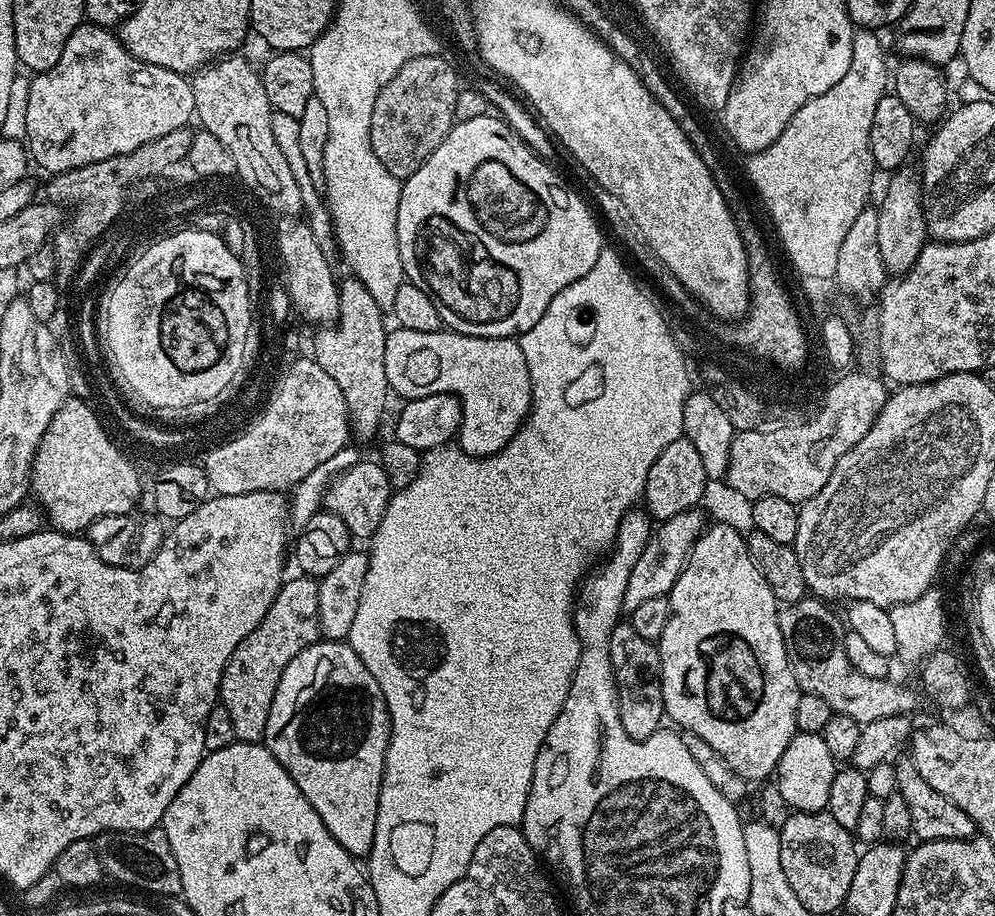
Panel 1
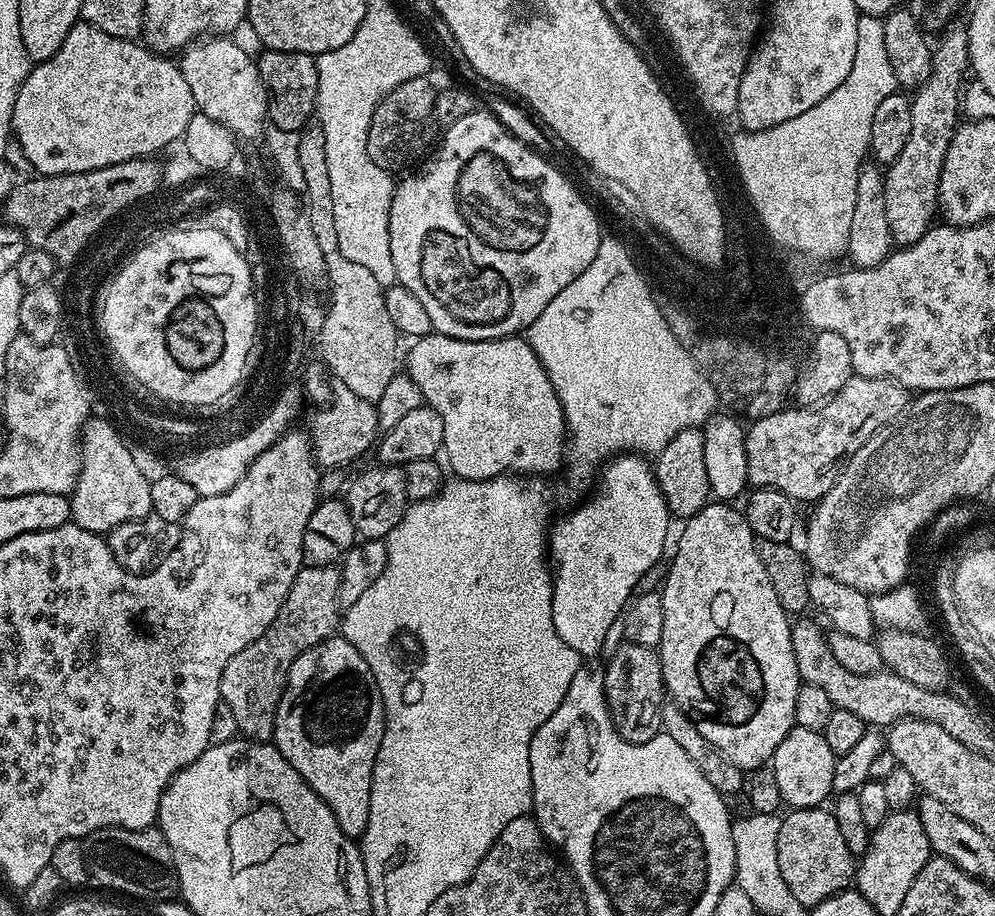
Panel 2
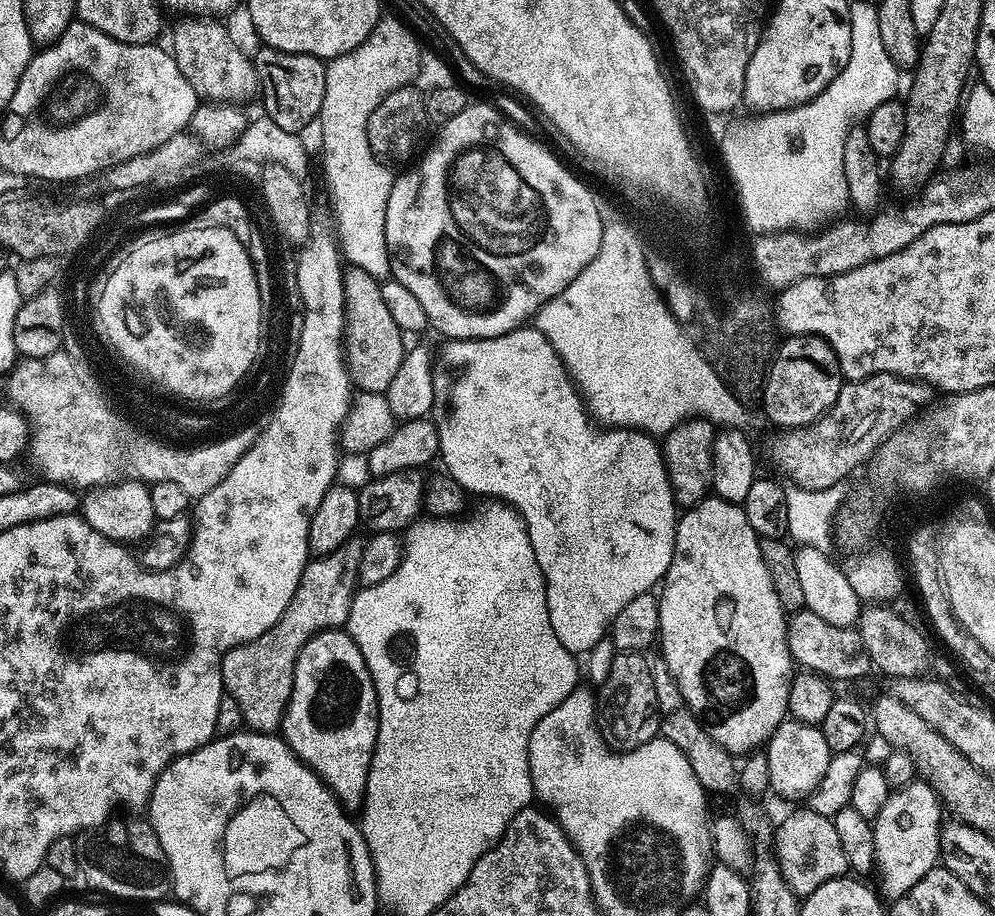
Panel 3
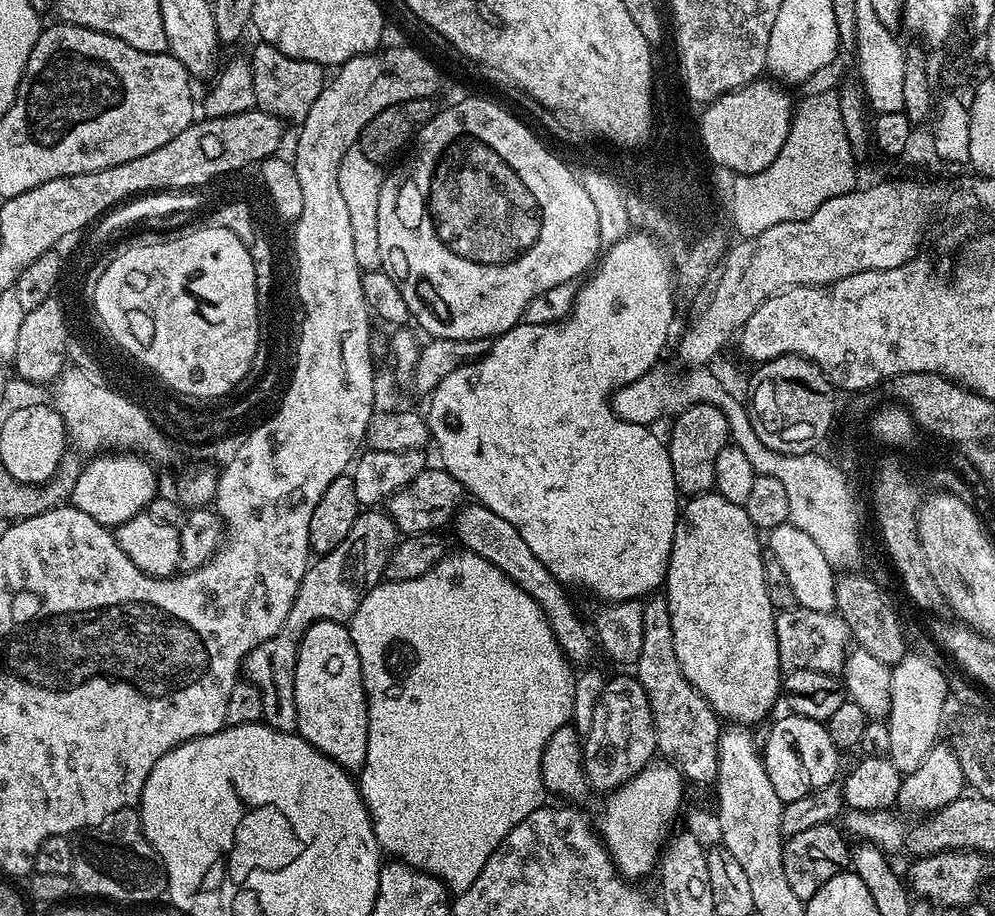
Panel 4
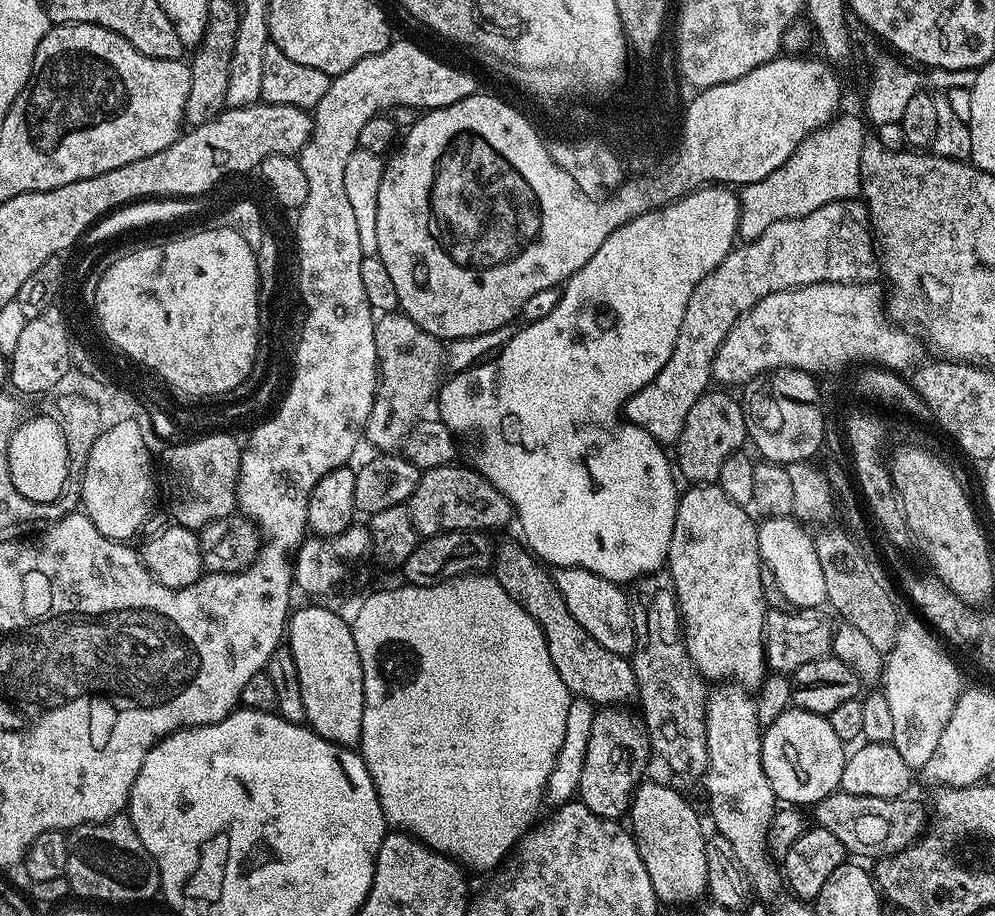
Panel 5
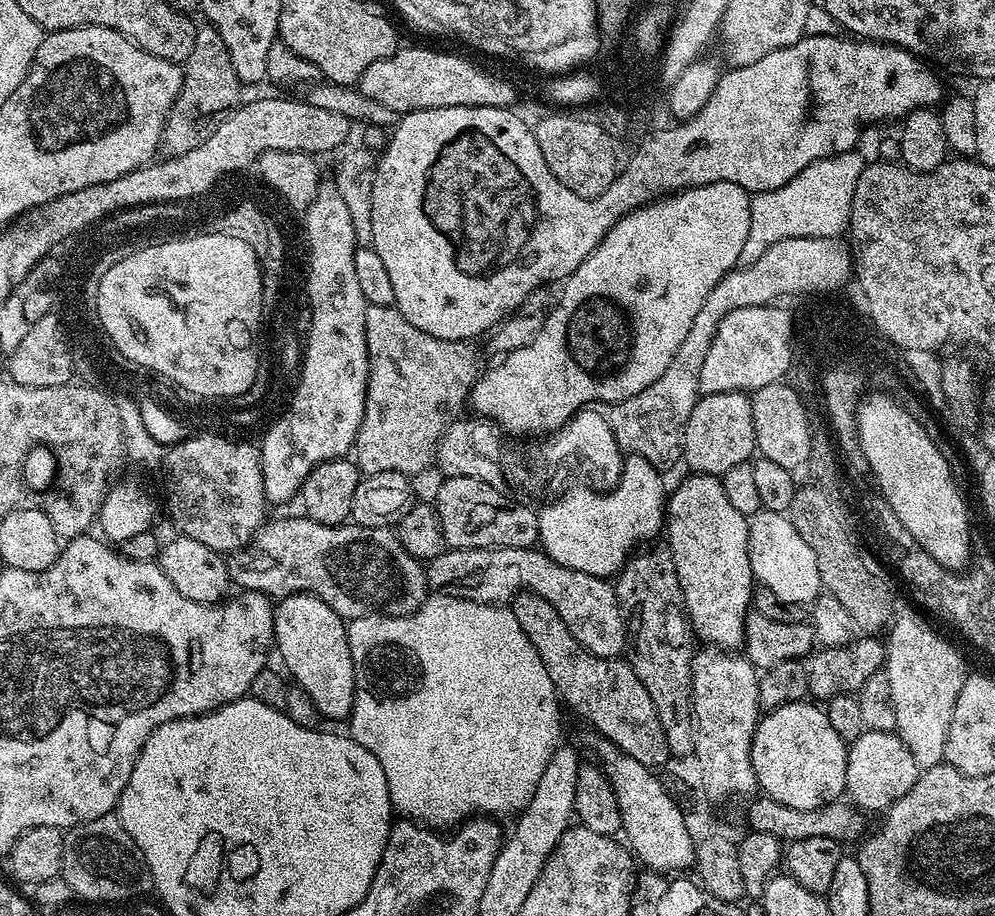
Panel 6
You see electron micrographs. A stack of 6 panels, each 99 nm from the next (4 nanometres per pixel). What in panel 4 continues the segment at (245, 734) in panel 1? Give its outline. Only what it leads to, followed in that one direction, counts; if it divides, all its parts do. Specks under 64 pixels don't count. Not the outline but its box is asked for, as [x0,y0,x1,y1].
[243,510,398,732]

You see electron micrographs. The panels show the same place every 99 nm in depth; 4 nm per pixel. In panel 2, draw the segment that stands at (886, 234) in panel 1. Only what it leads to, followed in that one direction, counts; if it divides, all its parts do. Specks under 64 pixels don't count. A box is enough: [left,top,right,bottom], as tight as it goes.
[883,23,969,246]

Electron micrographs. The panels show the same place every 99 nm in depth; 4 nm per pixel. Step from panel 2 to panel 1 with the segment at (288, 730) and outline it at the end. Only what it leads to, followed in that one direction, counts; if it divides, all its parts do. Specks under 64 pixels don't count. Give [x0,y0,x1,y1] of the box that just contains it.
[262,639,392,858]

